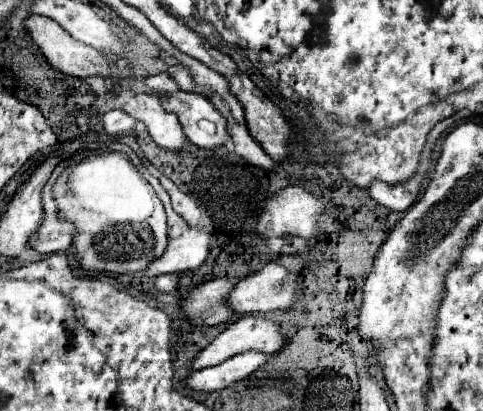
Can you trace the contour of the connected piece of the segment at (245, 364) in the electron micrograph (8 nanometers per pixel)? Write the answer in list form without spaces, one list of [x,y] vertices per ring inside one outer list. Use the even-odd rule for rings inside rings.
[[[258,350],[242,352],[242,354],[236,354],[218,366],[210,366],[210,368],[192,372],[186,382],[194,390],[204,390],[204,392],[222,390],[242,378],[248,378],[260,366],[264,366],[268,360],[272,360],[272,354],[258,352]]]

